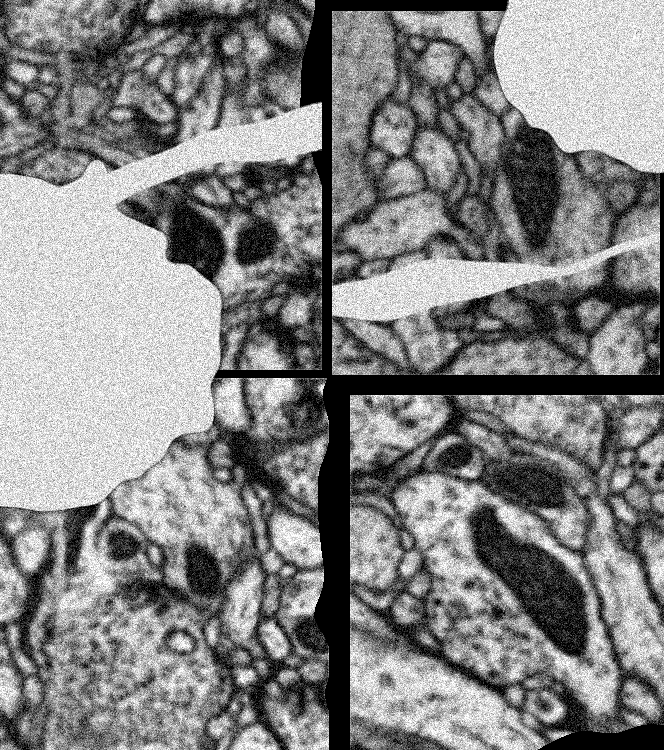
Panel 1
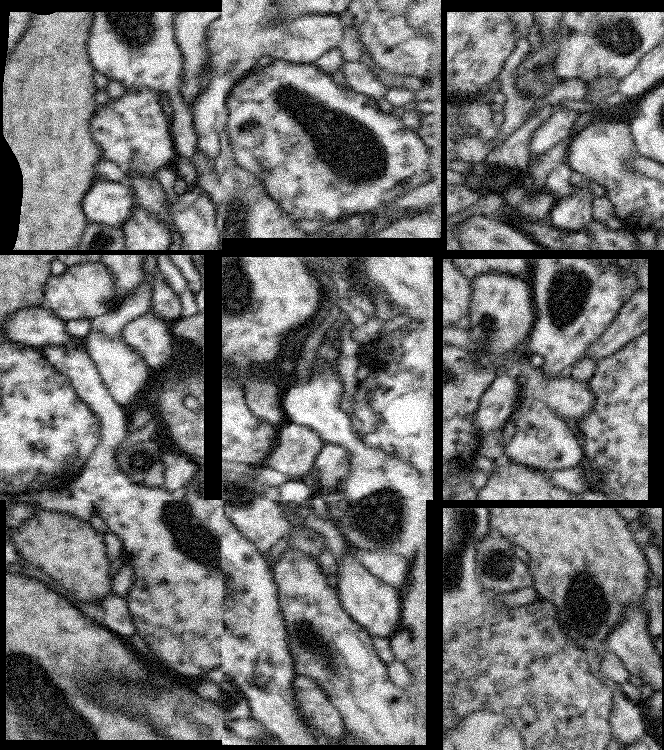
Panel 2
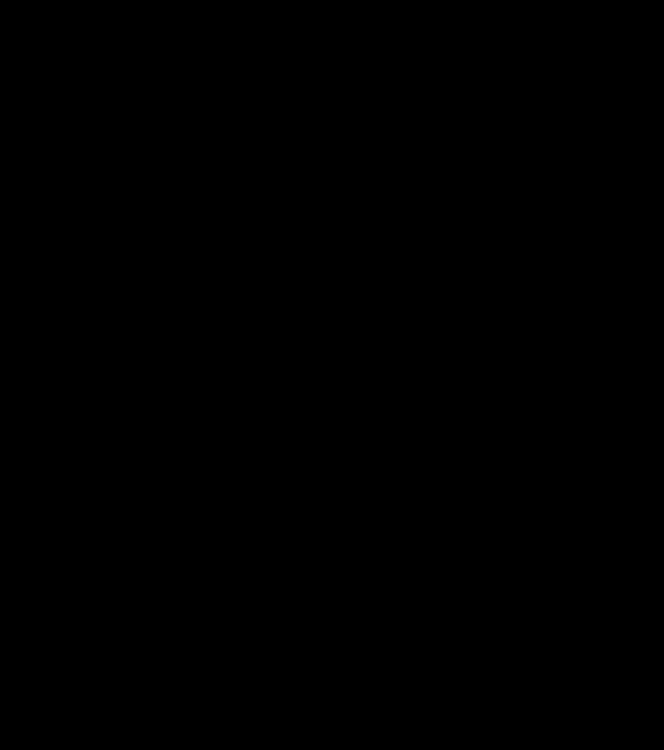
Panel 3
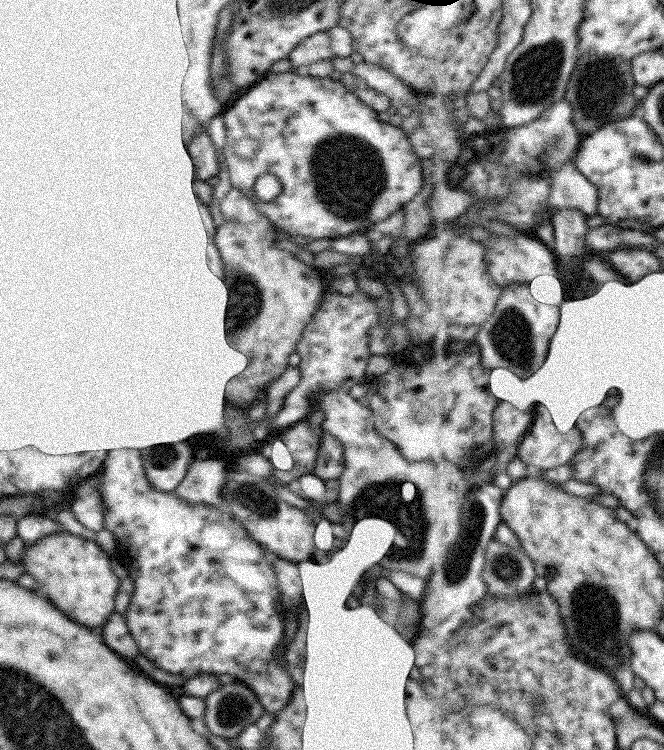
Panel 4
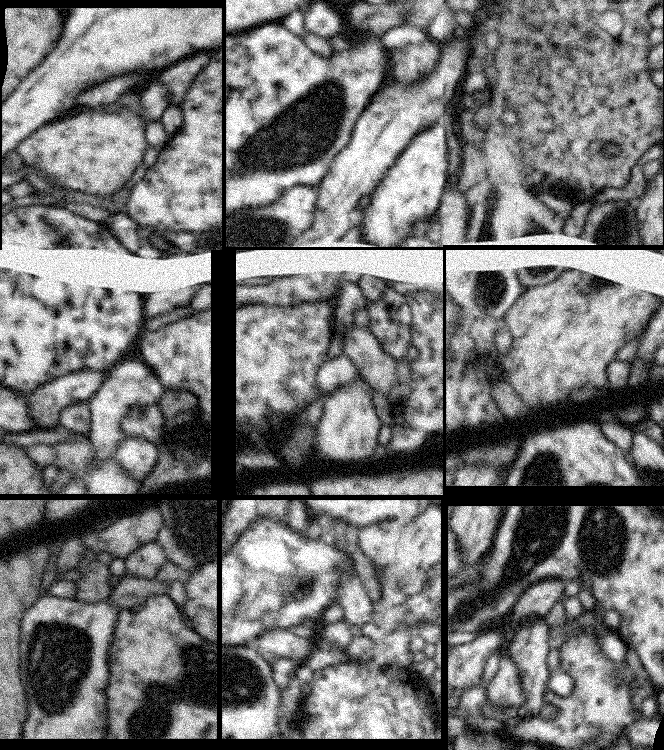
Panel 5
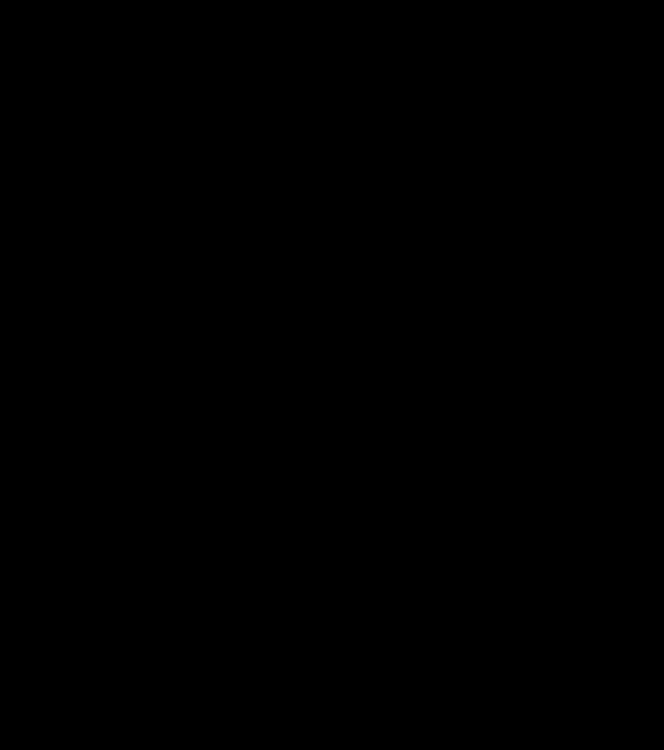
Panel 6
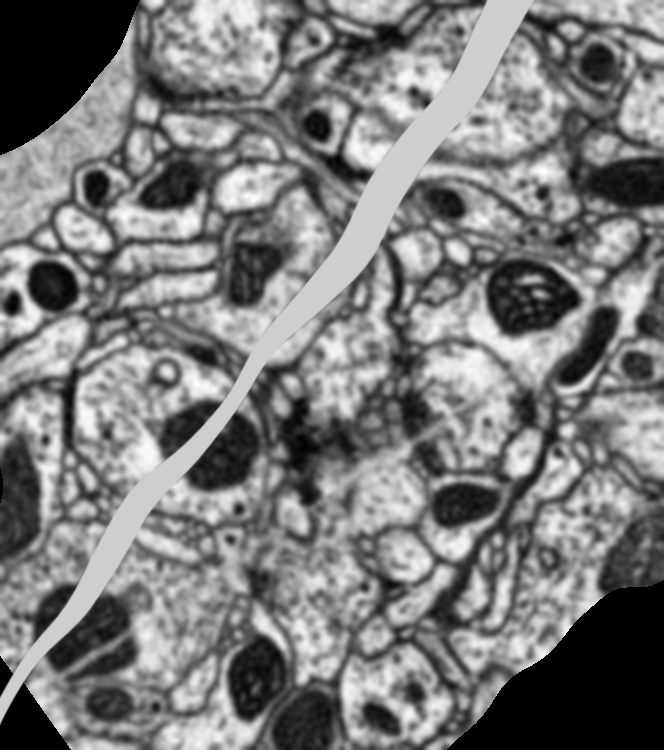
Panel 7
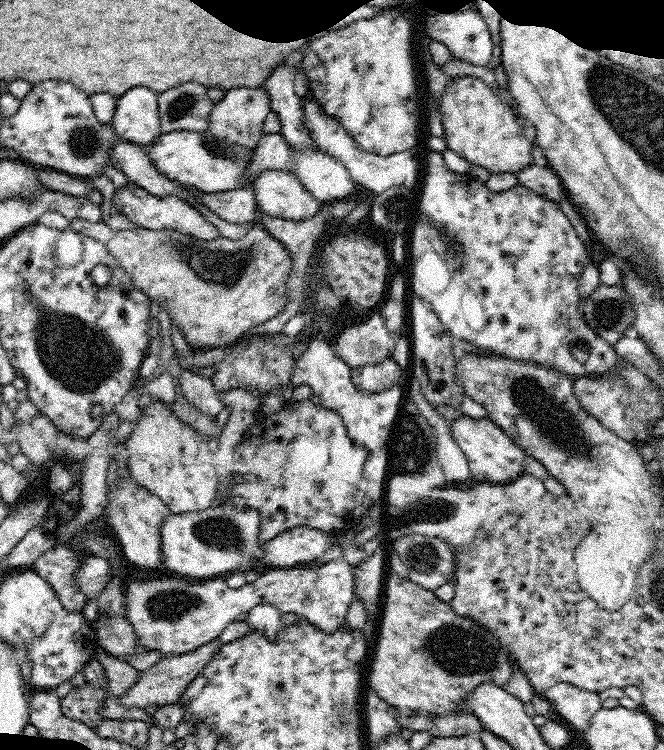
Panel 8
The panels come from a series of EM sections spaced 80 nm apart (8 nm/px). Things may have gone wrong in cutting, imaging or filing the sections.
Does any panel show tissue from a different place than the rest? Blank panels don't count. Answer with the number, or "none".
none

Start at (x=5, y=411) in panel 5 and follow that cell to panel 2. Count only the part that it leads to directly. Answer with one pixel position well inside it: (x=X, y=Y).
(x=32, y=327)

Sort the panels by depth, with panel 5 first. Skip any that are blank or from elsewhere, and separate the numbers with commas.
5, 1, 2, 8, 4, 7

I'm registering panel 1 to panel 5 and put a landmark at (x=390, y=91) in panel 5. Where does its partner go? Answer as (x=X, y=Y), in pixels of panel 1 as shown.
(x=628, y=656)

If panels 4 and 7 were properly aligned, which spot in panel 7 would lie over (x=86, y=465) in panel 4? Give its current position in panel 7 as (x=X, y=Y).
(x=272, y=55)

